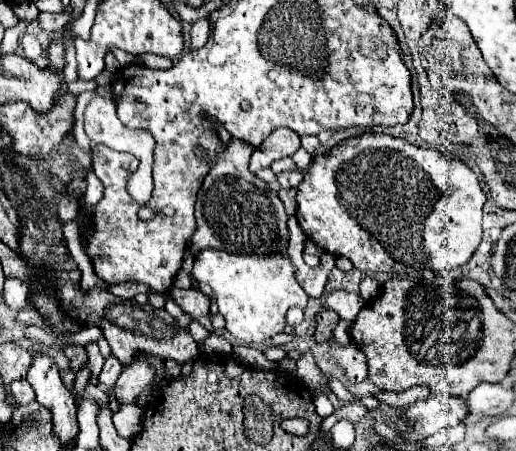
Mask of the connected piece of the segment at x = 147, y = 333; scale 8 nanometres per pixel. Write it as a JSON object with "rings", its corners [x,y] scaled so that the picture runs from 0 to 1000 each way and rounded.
{"rings":[[[95,601],[87,610],[95,627],[107,627],[107,641],[114,641],[114,667],[122,690],[130,690],[141,707],[157,712],[161,721],[184,721],[196,725],[203,738],[203,752],[211,756],[219,787],[238,805],[250,809],[269,783],[289,783],[304,787],[312,796],[339,796],[351,809],[362,796],[382,792],[382,761],[374,756],[370,738],[362,725],[347,725],[347,716],[320,690],[320,685],[300,685],[293,676],[266,676],[258,663],[234,663],[223,659],[215,645],[203,641],[176,641],[169,650],[153,645],[153,623],[157,605],[145,601]]]}

